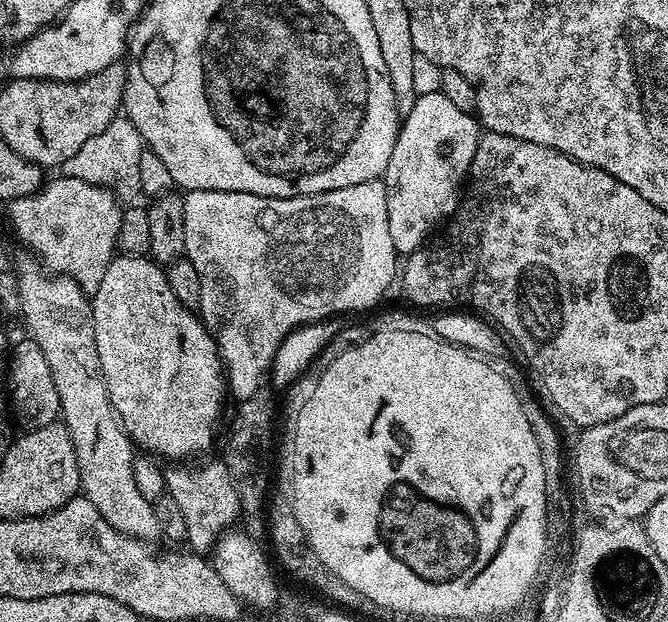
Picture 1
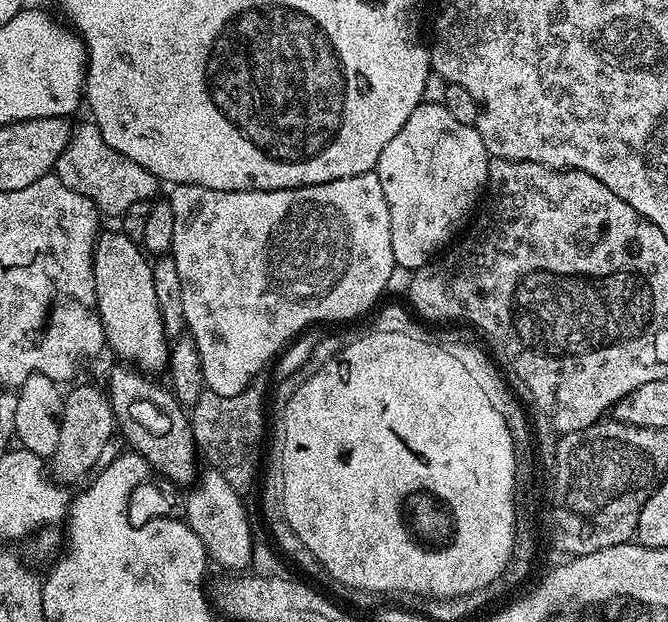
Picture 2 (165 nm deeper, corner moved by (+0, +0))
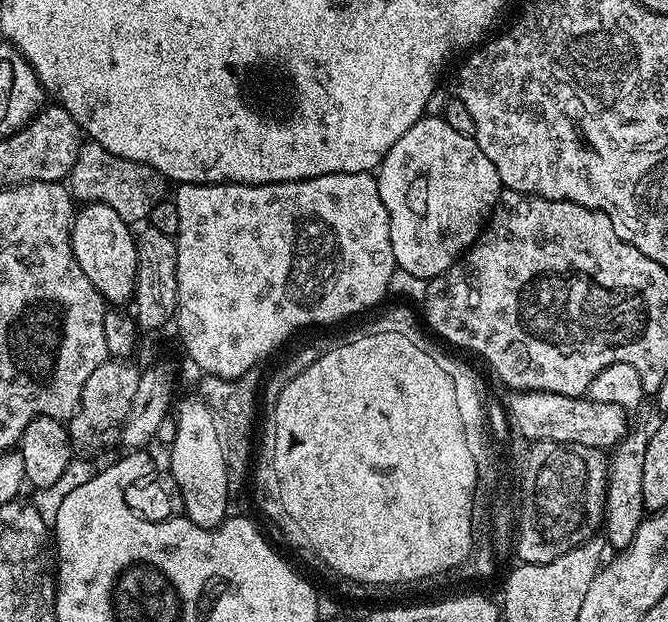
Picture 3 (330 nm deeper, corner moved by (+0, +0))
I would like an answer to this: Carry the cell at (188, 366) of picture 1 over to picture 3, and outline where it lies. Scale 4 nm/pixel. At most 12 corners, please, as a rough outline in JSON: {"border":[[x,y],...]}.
{"border":[[110,206],[72,218],[82,274],[112,306],[136,295],[136,236]]}

